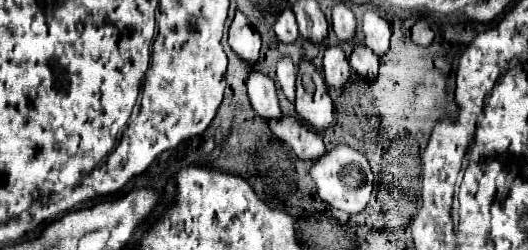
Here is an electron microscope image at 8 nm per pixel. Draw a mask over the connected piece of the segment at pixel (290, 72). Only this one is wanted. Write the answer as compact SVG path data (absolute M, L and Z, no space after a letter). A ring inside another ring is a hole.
M283 57L277 61L277 81L281 85L281 91L285 97L293 103L295 95L295 81L297 81L297 67L291 63L289 57Z

